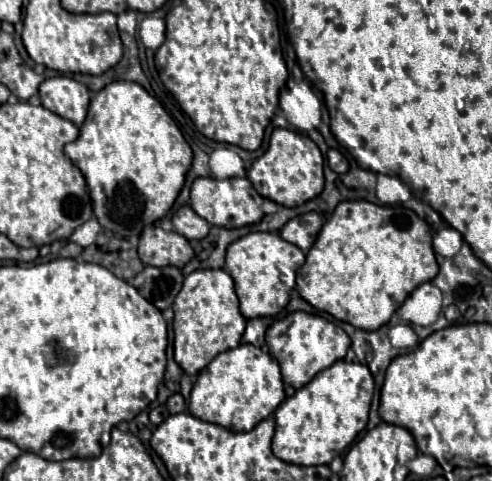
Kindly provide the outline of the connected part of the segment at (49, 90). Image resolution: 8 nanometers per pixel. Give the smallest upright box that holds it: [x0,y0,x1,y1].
[40,77,90,125]

